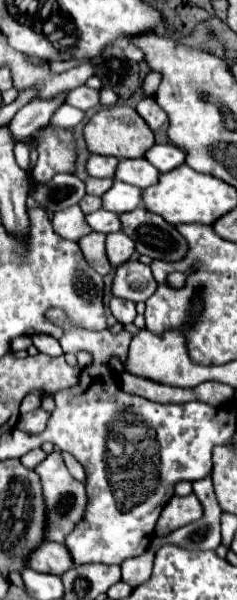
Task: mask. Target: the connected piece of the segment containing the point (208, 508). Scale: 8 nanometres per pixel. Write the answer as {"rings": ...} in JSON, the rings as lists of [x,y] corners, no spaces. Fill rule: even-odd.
{"rings":[[[211,479],[195,481],[193,491],[199,493],[199,501],[203,503],[203,517],[177,529],[171,533],[167,539],[157,539],[151,543],[151,551],[157,553],[157,549],[165,543],[175,543],[183,549],[217,549],[221,543],[221,509],[217,505],[215,493],[213,493],[213,483]],[[213,495],[213,497],[211,497]]]}

